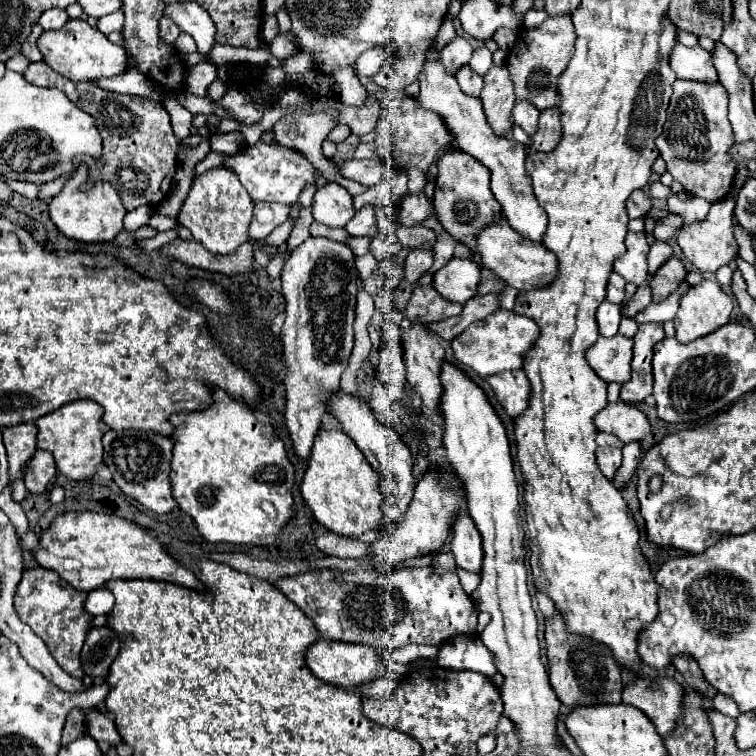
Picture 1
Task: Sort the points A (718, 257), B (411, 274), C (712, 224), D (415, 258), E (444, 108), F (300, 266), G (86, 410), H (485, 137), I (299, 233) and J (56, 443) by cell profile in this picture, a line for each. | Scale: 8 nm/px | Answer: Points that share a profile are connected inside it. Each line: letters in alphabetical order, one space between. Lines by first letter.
A C
B D
E H
F
G J
I

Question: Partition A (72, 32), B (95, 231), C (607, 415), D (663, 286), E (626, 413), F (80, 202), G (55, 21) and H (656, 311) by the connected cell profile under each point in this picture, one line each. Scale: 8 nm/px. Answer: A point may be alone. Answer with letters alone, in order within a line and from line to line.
A
B F
C E
D
G
H

